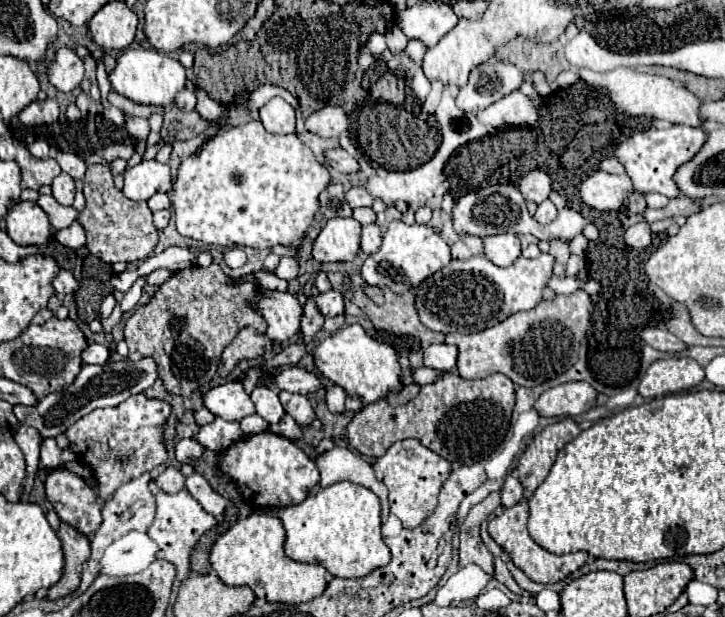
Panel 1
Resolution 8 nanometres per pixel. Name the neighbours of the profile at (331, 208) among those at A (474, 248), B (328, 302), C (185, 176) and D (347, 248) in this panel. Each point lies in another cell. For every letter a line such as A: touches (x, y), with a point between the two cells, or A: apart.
A: apart
B: apart
C: touches (320, 193)
D: touches (339, 216)

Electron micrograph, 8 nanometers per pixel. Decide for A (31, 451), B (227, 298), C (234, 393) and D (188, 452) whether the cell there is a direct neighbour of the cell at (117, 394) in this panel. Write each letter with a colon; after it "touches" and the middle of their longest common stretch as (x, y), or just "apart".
A: touches (32, 427)
B: touches (145, 358)
C: apart
D: apart

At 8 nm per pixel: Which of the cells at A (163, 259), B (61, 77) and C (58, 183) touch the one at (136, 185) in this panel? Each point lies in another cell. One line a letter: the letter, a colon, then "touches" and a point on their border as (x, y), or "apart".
A: apart
B: apart
C: apart

